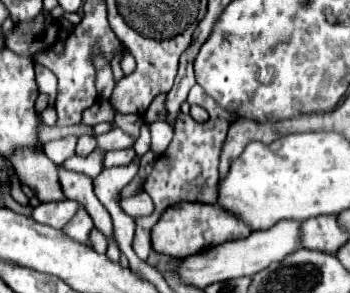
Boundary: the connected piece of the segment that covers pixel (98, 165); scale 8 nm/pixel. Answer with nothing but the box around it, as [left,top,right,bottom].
[63,149,105,177]

